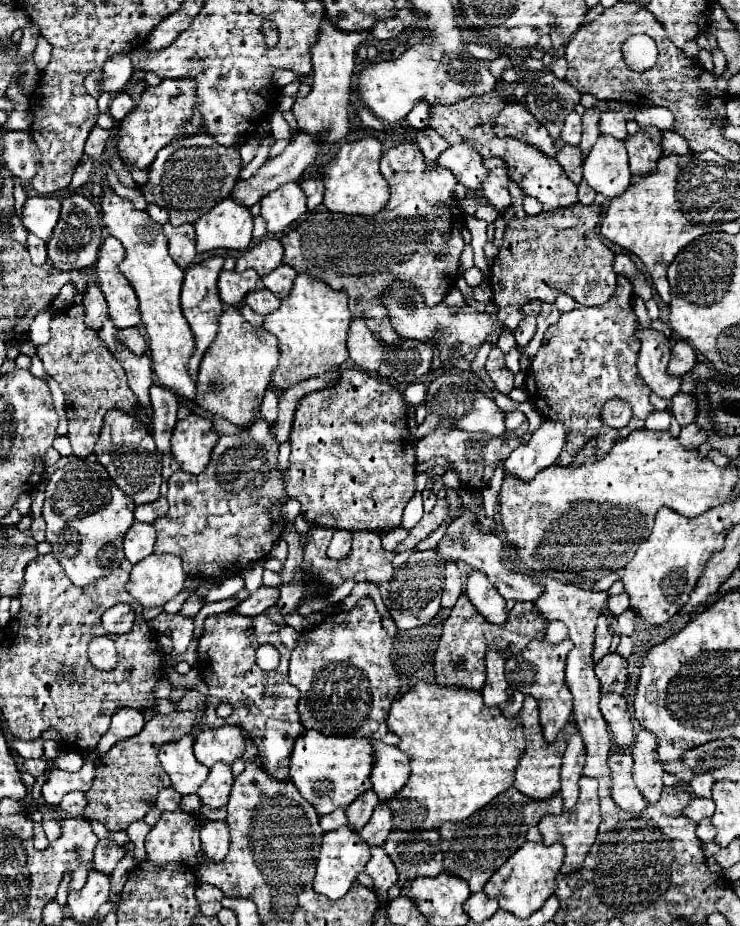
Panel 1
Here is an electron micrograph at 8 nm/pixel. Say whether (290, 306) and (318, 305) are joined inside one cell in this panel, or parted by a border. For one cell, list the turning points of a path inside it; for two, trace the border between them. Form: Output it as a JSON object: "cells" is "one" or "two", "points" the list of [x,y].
{"cells":"one","points":[[308,303]]}

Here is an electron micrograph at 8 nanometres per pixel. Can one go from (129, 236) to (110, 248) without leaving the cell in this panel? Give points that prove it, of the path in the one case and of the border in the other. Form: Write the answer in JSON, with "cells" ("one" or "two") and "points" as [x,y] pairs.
{"cells":"two","points":[[107,235],[118,239],[124,247],[125,256],[118,264],[118,268],[137,294],[141,322]]}

